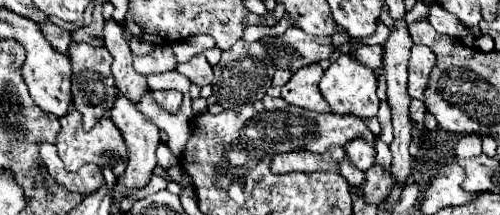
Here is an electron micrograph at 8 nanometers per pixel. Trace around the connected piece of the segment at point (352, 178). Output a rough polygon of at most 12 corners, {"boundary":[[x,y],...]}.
{"boundary":[[346,155],[339,174],[350,186],[360,186],[366,178]]}

